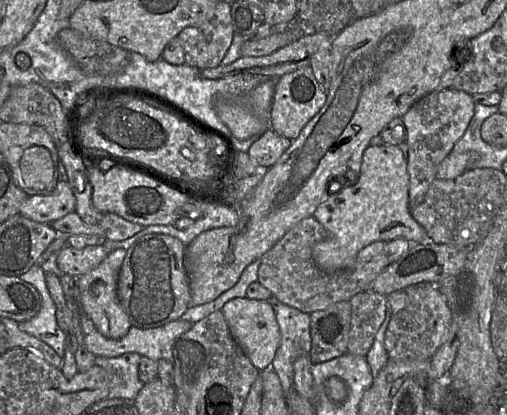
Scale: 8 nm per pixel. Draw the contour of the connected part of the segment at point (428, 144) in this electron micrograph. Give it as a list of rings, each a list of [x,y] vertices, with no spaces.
[[[447,88],[441,91],[434,90],[423,96],[402,116],[408,144],[407,172],[409,175],[410,213],[412,208],[424,200],[431,183],[436,179],[438,165],[450,154],[454,144],[465,133],[474,115],[474,107],[475,102],[473,101],[472,95],[464,91]]]

